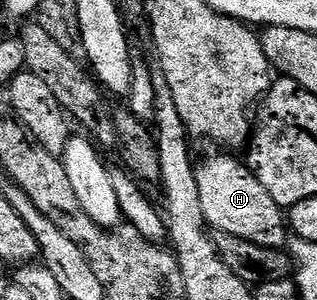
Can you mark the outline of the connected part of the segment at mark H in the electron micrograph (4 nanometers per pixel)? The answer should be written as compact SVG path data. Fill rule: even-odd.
M220 153L220 158L207 158L202 163L198 163L195 175L197 176L197 188L201 192L201 212L203 219L212 230L220 230L221 232L229 232L232 236L240 237L241 240L251 241L255 245L261 245L265 249L275 249L286 247L287 238L289 239L289 227L285 217L284 207L277 204L277 200L273 200L273 196L269 196L269 192L265 192L261 180L257 180L257 176L252 172L250 166L239 162L238 157L232 156L230 153Z

